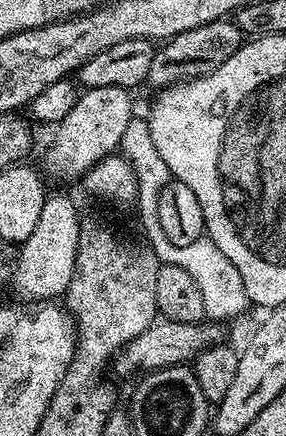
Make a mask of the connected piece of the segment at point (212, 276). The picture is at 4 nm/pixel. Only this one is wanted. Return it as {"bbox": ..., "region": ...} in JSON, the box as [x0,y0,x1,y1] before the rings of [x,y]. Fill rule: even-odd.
{"bbox":[118,115,251,321],"region":[[[136,115],[130,119],[121,137],[118,153],[128,162],[135,175],[137,195],[134,205],[135,208],[138,207],[138,223],[144,235],[143,240],[157,257],[159,264],[180,265],[180,269],[185,269],[195,279],[204,301],[207,320],[227,321],[226,319],[234,319],[237,315],[244,314],[246,307],[251,306],[248,293],[244,293],[244,280],[240,277],[240,269],[236,269],[236,265],[232,265],[232,261],[224,257],[220,245],[216,245],[208,237],[203,237],[189,245],[178,247],[164,232],[159,219],[159,193],[172,181],[172,176],[164,157],[160,157],[156,145],[152,142],[150,124],[145,118],[140,119]]]}

